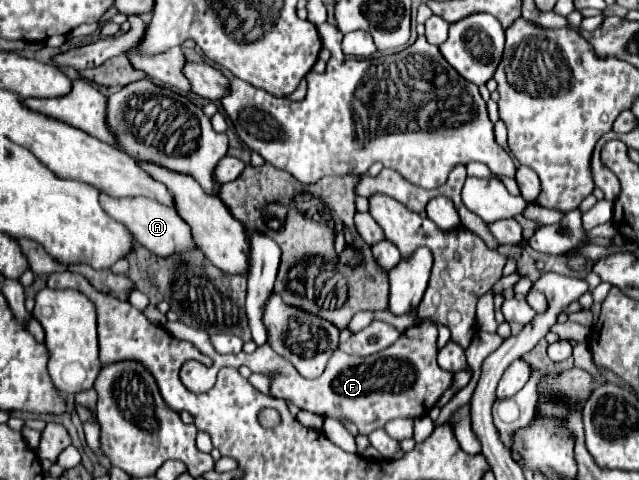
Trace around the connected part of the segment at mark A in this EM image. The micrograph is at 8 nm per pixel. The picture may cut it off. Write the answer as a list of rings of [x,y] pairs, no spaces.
[[[105,192],[99,194],[99,202],[111,218],[121,222],[137,242],[141,242],[145,248],[149,248],[157,256],[171,256],[177,252],[187,252],[189,248],[195,246],[189,226],[179,218],[175,208],[171,208],[171,206],[159,204],[157,200],[149,200],[143,196],[113,198],[113,196],[105,196]]]

